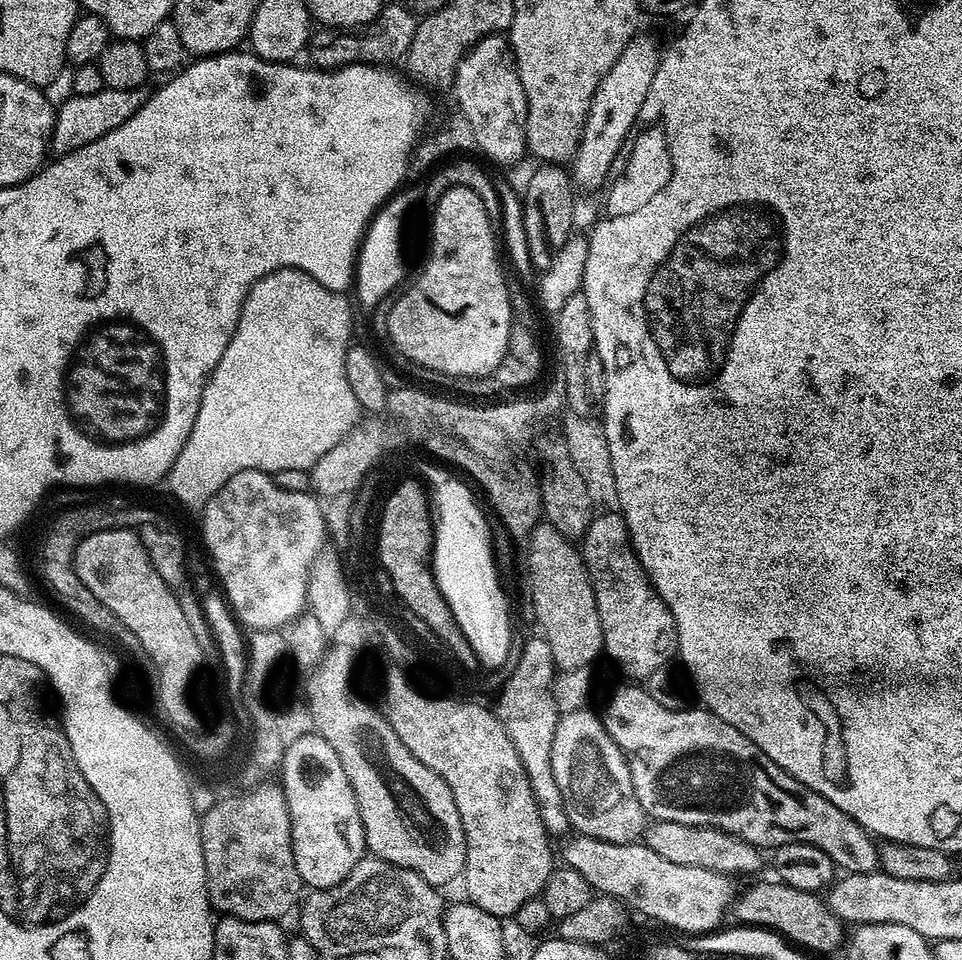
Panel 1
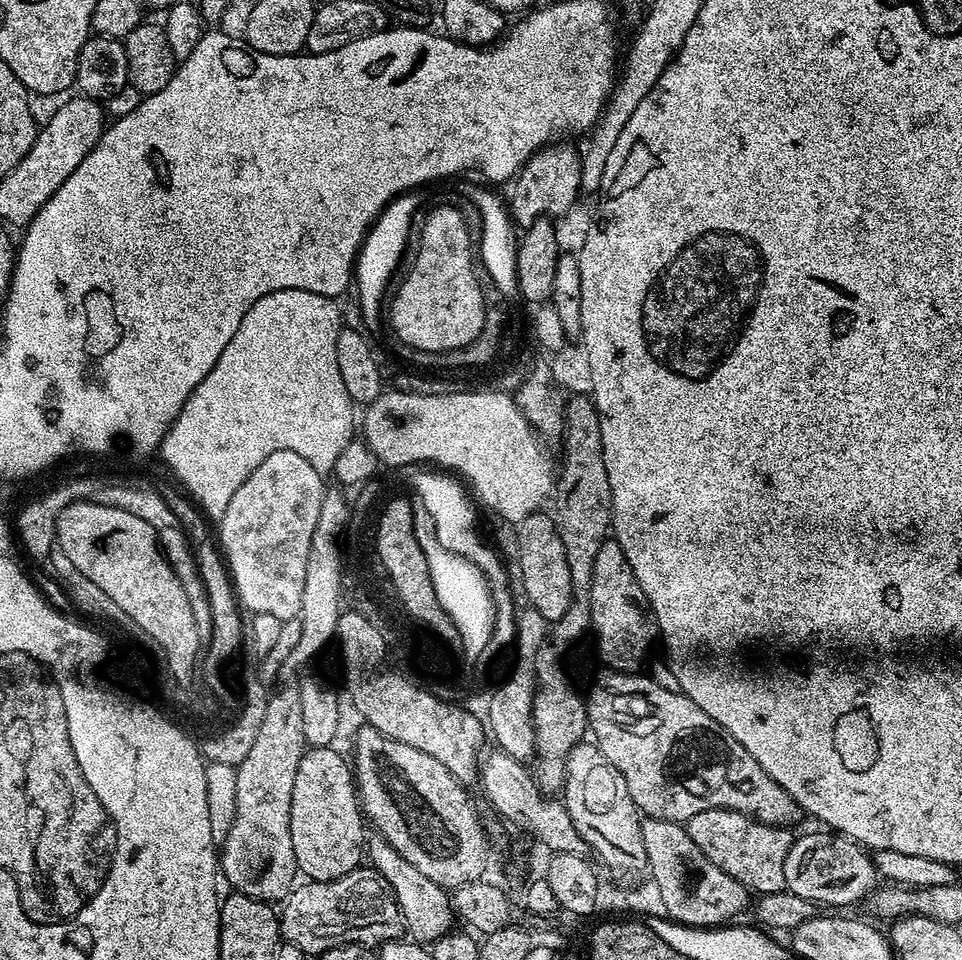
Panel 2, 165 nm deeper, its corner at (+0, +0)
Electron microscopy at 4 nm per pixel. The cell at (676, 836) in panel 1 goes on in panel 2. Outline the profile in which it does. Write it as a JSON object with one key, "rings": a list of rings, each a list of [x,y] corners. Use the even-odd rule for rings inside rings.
{"rings":[[[725,808],[702,810],[702,814],[694,814],[694,818],[686,821],[686,827],[701,856],[714,862],[714,866],[742,882],[753,893],[785,891],[786,854],[790,854],[794,839],[791,827],[761,824],[751,816]]]}

